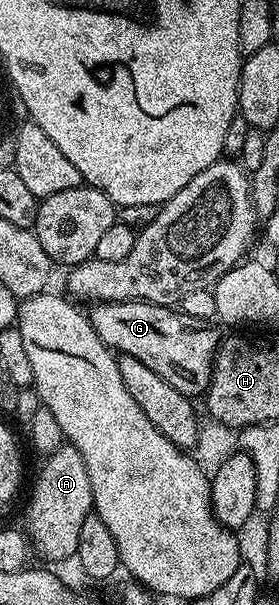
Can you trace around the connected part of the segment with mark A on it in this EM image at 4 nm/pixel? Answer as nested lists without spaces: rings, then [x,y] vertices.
[[[64,445],[58,447],[51,455],[42,460],[43,468],[39,471],[39,476],[35,479],[35,488],[31,491],[31,500],[27,503],[27,519],[31,522],[29,538],[34,550],[39,551],[50,561],[63,560],[73,557],[77,553],[77,540],[81,537],[81,524],[85,517],[92,514],[93,493],[89,485],[89,469],[85,465],[85,457],[75,447]]]

